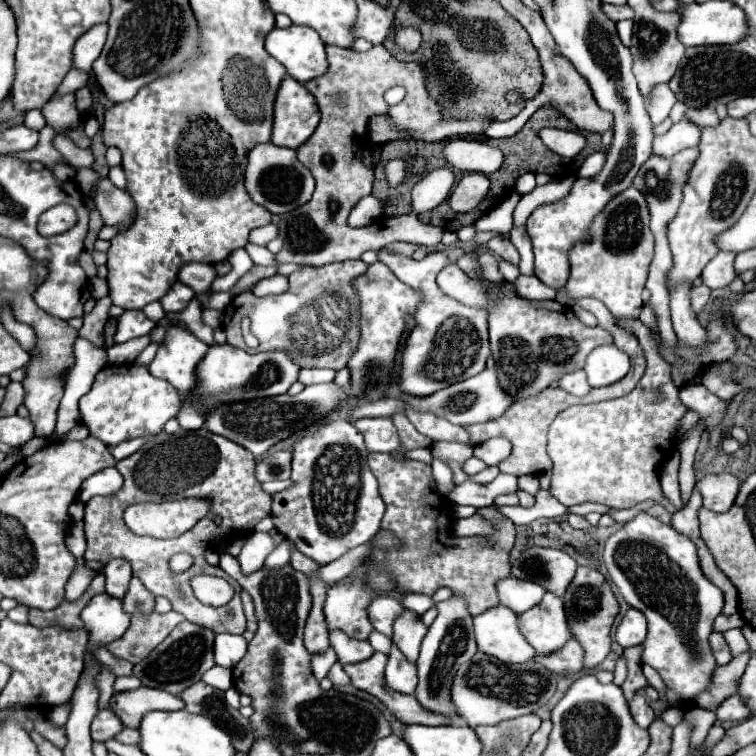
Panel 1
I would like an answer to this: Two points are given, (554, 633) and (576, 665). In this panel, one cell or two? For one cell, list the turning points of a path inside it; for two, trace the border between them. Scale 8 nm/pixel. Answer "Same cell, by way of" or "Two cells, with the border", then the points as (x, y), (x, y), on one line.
Two cells, with the border (537, 656), (551, 656), (552, 653), (559, 652), (560, 649), (563, 649), (564, 645), (567, 645), (567, 642), (574, 638)

